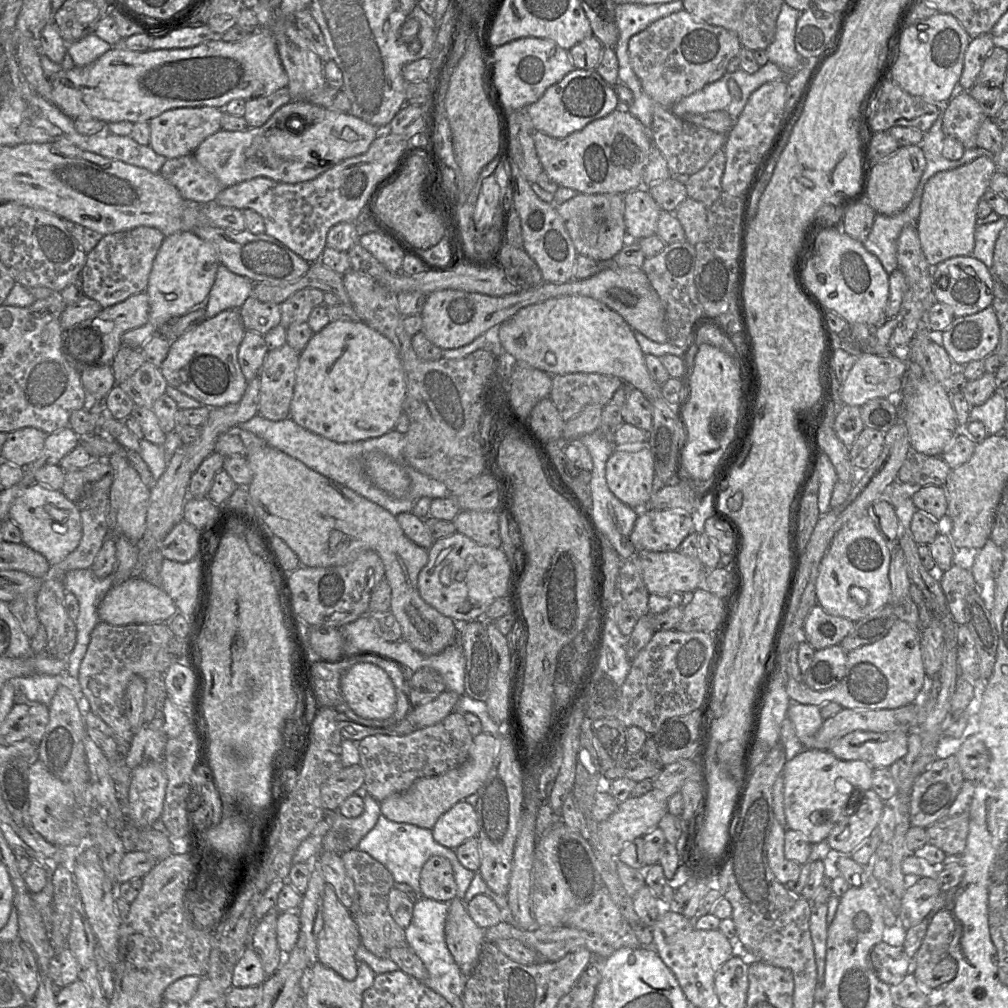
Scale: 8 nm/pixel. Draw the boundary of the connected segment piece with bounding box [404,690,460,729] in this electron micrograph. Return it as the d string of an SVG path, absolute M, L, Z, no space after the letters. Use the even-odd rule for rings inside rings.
M444 690L437 698L430 702L416 706L404 719L416 729L433 726L450 713L454 712L460 696L452 691Z

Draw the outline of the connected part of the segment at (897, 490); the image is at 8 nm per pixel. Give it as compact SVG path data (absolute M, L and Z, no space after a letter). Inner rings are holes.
M896 477L896 480L889 484L878 498L894 507L900 527L903 529L910 529L912 517L917 511L912 496L920 488L917 484L904 484Z

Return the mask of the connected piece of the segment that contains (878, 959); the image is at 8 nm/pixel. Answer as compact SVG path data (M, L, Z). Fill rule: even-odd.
M881 941L869 953L876 976L888 985L899 984L907 975L910 959L903 946L891 946Z

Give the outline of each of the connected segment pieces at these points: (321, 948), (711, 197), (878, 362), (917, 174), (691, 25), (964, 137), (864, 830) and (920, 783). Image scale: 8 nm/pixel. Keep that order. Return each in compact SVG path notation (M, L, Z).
M326 883L323 901L324 926L318 939L318 961L333 969L348 981L357 977L357 960L355 952L361 944L358 928L348 909L338 899L333 887Z
M723 149L718 150L706 165L689 176L685 184L687 197L709 207L722 193L721 179L726 157Z
M862 353L857 356L856 362L849 371L845 382L840 387L840 398L844 405L858 406L875 398L886 398L897 402L898 394L903 387L903 378L908 364L894 356L879 356L873 353Z
M919 146L899 147L894 154L871 166L865 200L877 214L892 216L900 213L912 200L926 163L924 153Z
M686 10L655 21L634 35L628 46L632 68L643 90L655 104L664 107L670 107L721 79L741 48L735 32L701 21Z
M962 90L947 102L942 129L945 137L957 139L965 149L977 148L977 133L986 118L969 91Z
M855 789L851 794L851 804L858 806L850 816L844 817L840 823L830 832L826 839L831 849L845 854L852 854L875 829L878 828L884 806L886 803L874 792L874 790L860 791Z
M955 755L944 759L936 759L917 777L910 793L910 824L911 826L928 828L945 816L955 801L962 785L964 776Z

